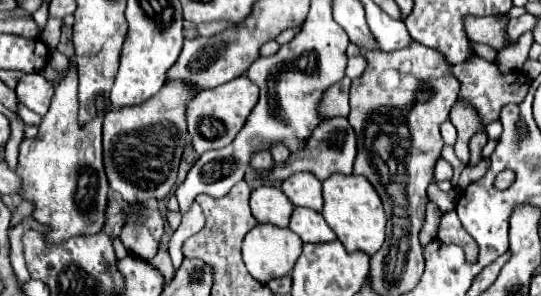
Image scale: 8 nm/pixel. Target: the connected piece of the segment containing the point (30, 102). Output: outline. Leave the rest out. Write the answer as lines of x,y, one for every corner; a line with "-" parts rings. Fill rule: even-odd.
40,73
24,75
16,87
18,101
40,115
46,115
52,93
54,93
54,85
48,79
44,79

